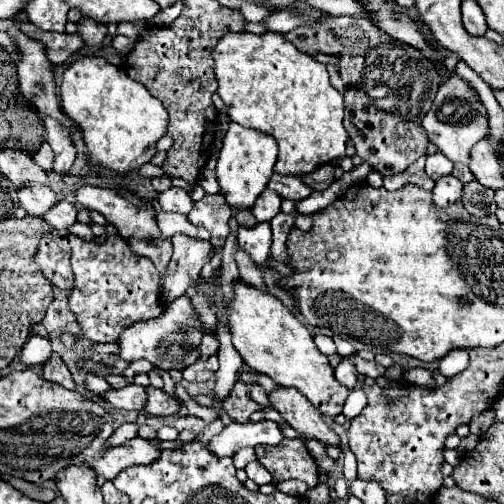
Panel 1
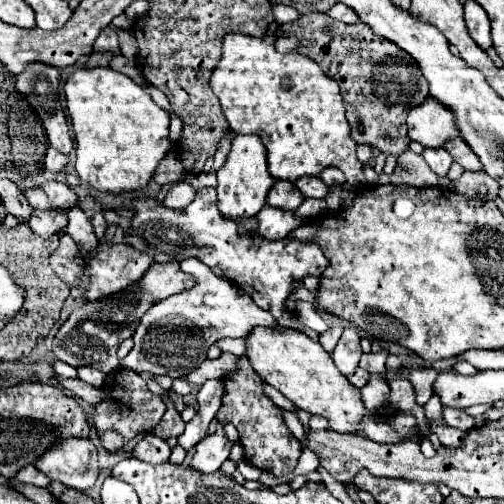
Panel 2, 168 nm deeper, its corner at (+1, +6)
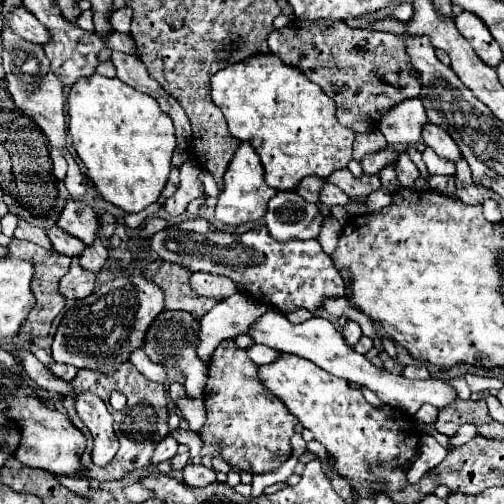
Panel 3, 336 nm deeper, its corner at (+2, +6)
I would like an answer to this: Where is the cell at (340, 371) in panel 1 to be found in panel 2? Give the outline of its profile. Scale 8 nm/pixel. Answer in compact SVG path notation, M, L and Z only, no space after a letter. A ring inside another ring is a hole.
M346 327L338 345L336 345L336 349L334 349L334 353L332 353L332 359L344 375L352 375L354 369L358 367L360 357L362 357L360 335L354 327Z

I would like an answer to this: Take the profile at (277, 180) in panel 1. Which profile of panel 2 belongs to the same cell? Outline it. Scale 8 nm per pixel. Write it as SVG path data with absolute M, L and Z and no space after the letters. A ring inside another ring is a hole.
M302 177L294 183L304 197L324 197L328 193L328 187L318 177Z

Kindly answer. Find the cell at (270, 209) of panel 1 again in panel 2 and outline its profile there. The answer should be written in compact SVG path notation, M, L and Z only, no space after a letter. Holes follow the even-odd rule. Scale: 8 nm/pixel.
M276 181L266 197L268 207L278 207L288 211L294 211L302 201L304 201L304 195L290 181Z

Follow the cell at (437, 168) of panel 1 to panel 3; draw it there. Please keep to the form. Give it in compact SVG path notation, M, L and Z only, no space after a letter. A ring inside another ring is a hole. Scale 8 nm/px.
M425 149L423 151L423 161L429 169L429 175L455 175L455 163L449 159L439 157L433 149Z

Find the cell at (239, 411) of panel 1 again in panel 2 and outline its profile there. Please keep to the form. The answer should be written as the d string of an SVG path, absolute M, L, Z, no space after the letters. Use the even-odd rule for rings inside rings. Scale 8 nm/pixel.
M240 357L238 369L224 379L226 393L222 397L222 407L216 413L216 419L220 425L232 423L238 429L246 459L252 465L268 473L272 471L276 477L284 477L284 475L290 475L298 465L302 445L286 427L280 409L264 395L260 385L262 385L262 379L258 377L258 373L254 373L248 357Z

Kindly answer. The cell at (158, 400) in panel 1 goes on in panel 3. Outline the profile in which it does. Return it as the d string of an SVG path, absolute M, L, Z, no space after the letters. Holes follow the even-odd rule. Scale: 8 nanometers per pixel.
M123 363L119 367L119 371L111 377L103 375L103 373L97 373L97 371L89 371L89 369L79 369L77 375L71 379L71 387L73 391L67 393L63 397L63 407L67 411L67 415L75 413L75 395L77 393L83 393L83 391L91 391L95 395L99 395L105 403L107 403L107 409L109 413L113 415L113 423L115 423L115 433L119 437L119 451L117 455L113 457L113 461L105 467L97 467L93 465L91 457L89 457L89 443L87 443L87 449L83 451L81 455L81 473L89 479L97 479L97 481L115 481L115 479L123 479L125 475L129 475L131 471L141 471L141 469L147 469L151 465L151 455L155 451L155 445L167 437L171 433L169 425L167 425L167 417L169 417L169 409L167 409L167 397L165 397L165 389L161 383L153 383L149 379L145 379L135 367L133 363ZM113 391L121 391L127 395L127 407L123 411L113 411L113 407L109 405L109 395Z

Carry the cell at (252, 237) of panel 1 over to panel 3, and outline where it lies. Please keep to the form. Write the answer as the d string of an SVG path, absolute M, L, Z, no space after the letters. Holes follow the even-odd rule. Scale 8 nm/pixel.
M277 193L265 213L265 225L277 241L317 239L323 219L317 205L307 203L297 193Z

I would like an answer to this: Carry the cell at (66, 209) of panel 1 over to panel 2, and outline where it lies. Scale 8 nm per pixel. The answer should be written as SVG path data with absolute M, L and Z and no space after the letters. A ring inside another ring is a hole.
M74 205L70 209L66 209L66 215L68 215L68 225L66 225L66 233L80 245L82 251L90 251L98 245L98 239L94 235L94 229L92 229L92 223L90 219L86 217L84 209Z

